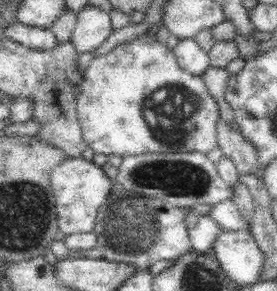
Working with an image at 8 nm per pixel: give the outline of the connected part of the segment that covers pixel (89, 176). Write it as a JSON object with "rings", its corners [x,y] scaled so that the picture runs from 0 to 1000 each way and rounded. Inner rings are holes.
{"rings":[[[235,540],[213,567],[191,574],[173,608],[202,687],[209,780],[227,811],[339,797],[357,711],[386,691],[408,646],[408,615],[379,598],[368,570],[296,540]]]}

